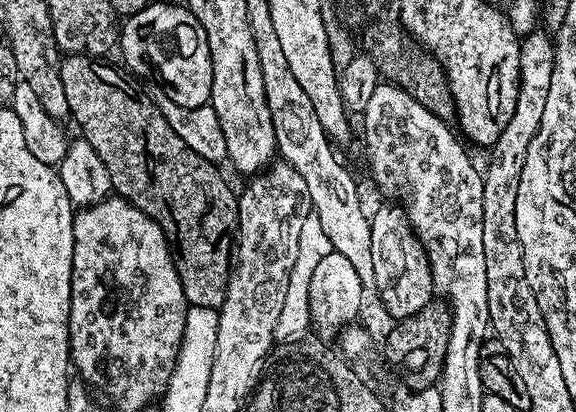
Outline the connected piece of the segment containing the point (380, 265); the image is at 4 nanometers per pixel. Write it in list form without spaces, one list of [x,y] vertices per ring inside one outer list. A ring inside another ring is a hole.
[[[401,208],[382,209],[370,217],[370,246],[374,272],[373,288],[388,315],[395,322],[399,322],[419,313],[432,299],[430,265],[422,244],[411,232],[410,222]]]

